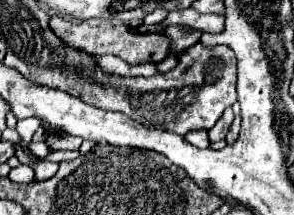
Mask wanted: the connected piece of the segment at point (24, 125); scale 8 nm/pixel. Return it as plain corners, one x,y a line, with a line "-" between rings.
27,118
27,120
19,120
19,122
17,122
17,131
22,139
21,146
25,154
33,158
33,160
37,160
38,158
28,149
28,143
31,142
32,136
37,130
37,126
39,126
39,120
37,120
37,118

